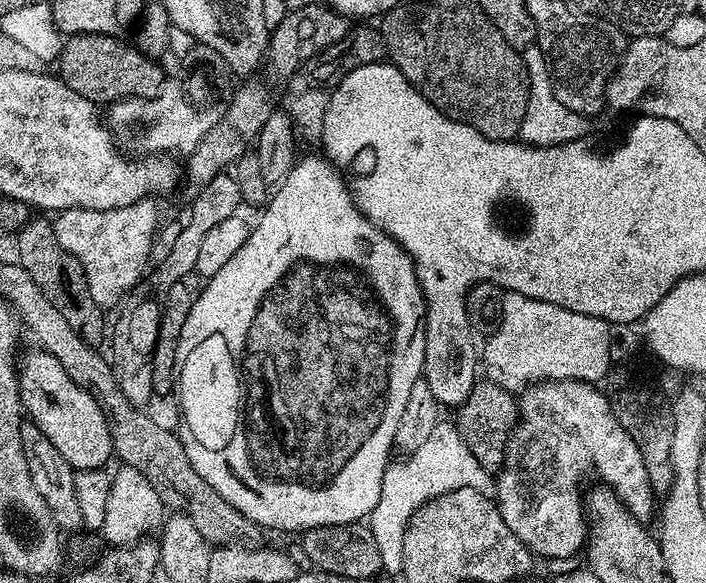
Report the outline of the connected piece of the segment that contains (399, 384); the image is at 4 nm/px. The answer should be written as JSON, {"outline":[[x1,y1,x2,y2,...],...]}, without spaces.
{"outline":[[320,154,308,156,305,160,297,159,279,186,281,188,277,192,275,189,271,193,270,203,263,209,265,212,261,214,260,221,254,224,254,227,249,231,246,242,242,242,242,250,238,250,238,254,234,254,234,258,230,258,230,262,226,262,226,266,222,270,218,270,216,276,207,277,205,284,208,285,201,292,198,292,198,295,193,299,192,309,186,318,186,326,182,326,182,338,180,339,182,355,178,360,178,396,180,392,180,416,184,419,184,425,178,428,178,435,180,441,184,443,186,458,190,458,190,466,194,466,194,470,198,470,202,479,210,482,210,486,214,486,214,490,218,490,218,494,222,494,222,498,226,498,226,502,230,502,230,506,234,506,234,510,238,510,246,518,258,522,263,528,272,528,277,534,284,534,284,532,303,534,310,528,321,528,331,524,354,524,363,521,365,518,371,517,374,506,378,506,382,478,390,463,388,451,390,453,393,451,396,442,398,418,402,418,402,409,405,408,406,402,410,399,410,389,414,386,414,382,421,380,424,370,426,342,424,341,424,326,420,321,423,321,424,318,425,302,420,283,416,277,416,268,407,252,404,251,404,247,395,238,380,231,375,224,371,224,360,213,360,208,352,198,349,185,342,175,341,169,337,168,331,160]]}

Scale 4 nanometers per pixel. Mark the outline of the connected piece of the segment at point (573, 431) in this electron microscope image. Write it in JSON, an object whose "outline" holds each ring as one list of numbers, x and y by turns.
{"outline":[[542,380,529,384,519,393,518,419,508,438,504,462,495,477,494,499,506,526,510,526,529,552,537,557,564,560,585,547,590,528,586,523,586,508,582,503,579,484,587,472,593,472,601,485,611,488,635,520,648,522,652,516,657,497,652,491,642,450,613,418,609,397,605,393,603,396,596,388,599,387,587,380]]}

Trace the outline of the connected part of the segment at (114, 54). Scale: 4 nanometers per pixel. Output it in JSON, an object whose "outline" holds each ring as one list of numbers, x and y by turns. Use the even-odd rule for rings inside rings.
{"outline":[[97,32,69,35,63,41,63,48,58,57,59,64,59,79,63,80,66,86,70,86,70,90,82,94,82,98,86,98,91,104,97,106,110,106,118,100,152,100,160,94,161,88,166,83,164,72,156,65,159,63,153,57,144,55,121,37,103,36]]}

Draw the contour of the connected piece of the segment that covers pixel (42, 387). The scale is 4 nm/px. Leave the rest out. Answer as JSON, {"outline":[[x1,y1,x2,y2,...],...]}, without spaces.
{"outline":[[40,346,33,347,33,349,33,352,28,352,25,356,23,353,18,360,20,402,27,419,36,423,38,430,42,430,42,434,46,434,46,438,50,438,50,442,54,442,58,454,62,454,62,458,66,458,66,462,70,462,73,470,104,468,107,460,113,459,114,453,106,414,102,414,102,406,98,406,98,402,94,402,94,398,90,398,90,394,86,394,86,390,82,390,82,386,78,386,78,382,74,382,74,378,70,378,70,374,66,374,66,370,62,370,62,362,58,362,58,358,54,358,54,354,44,351]]}

